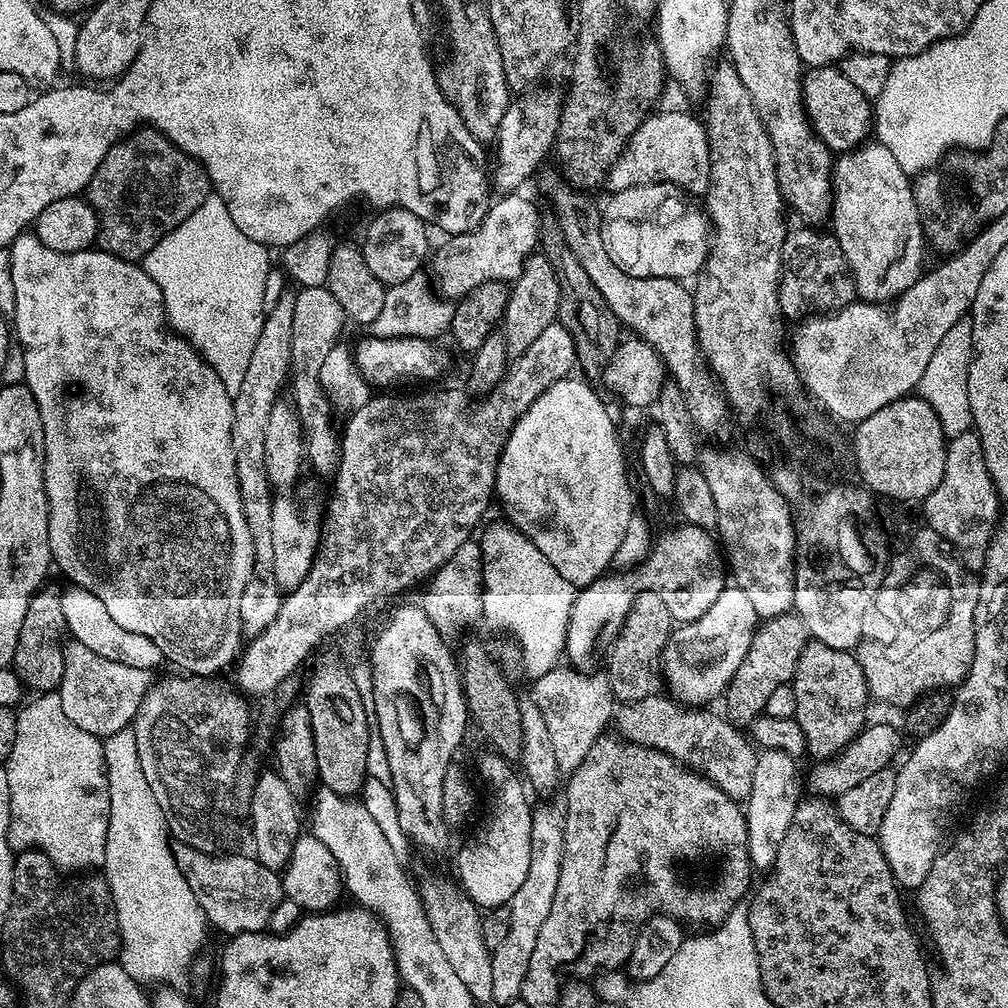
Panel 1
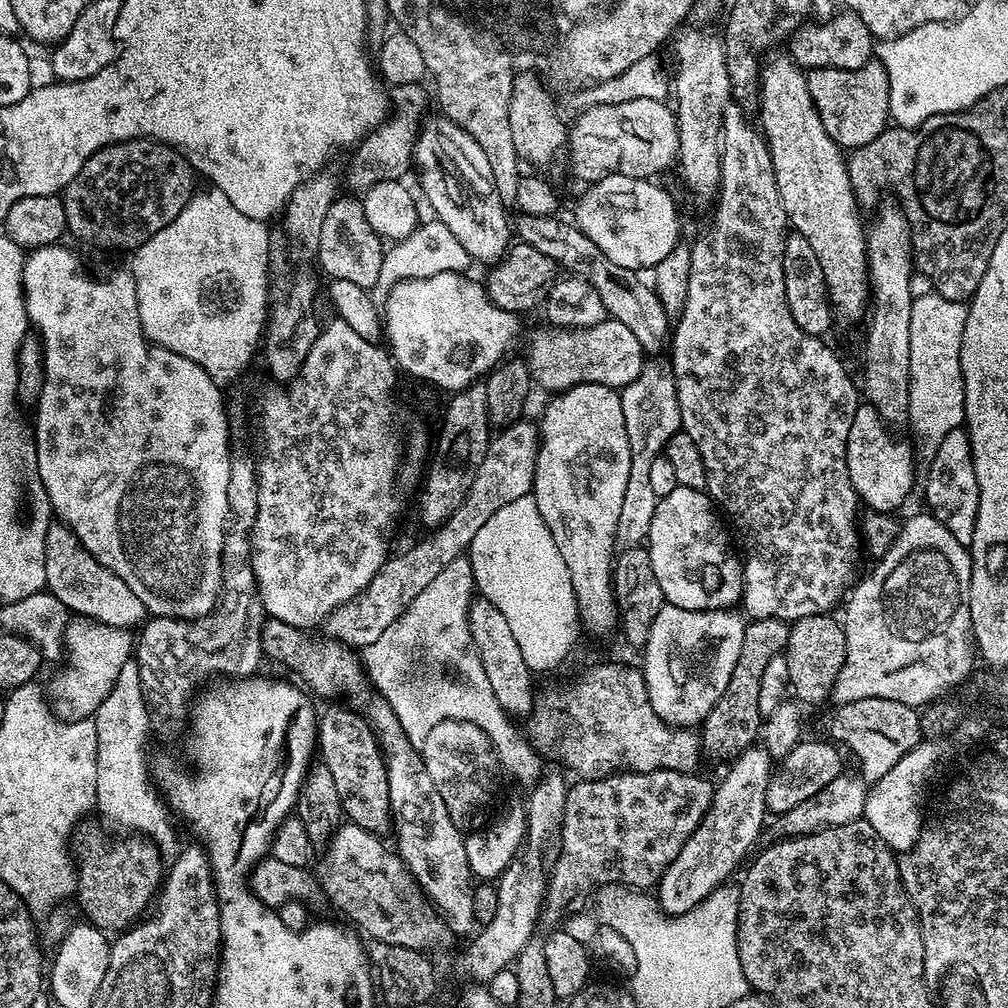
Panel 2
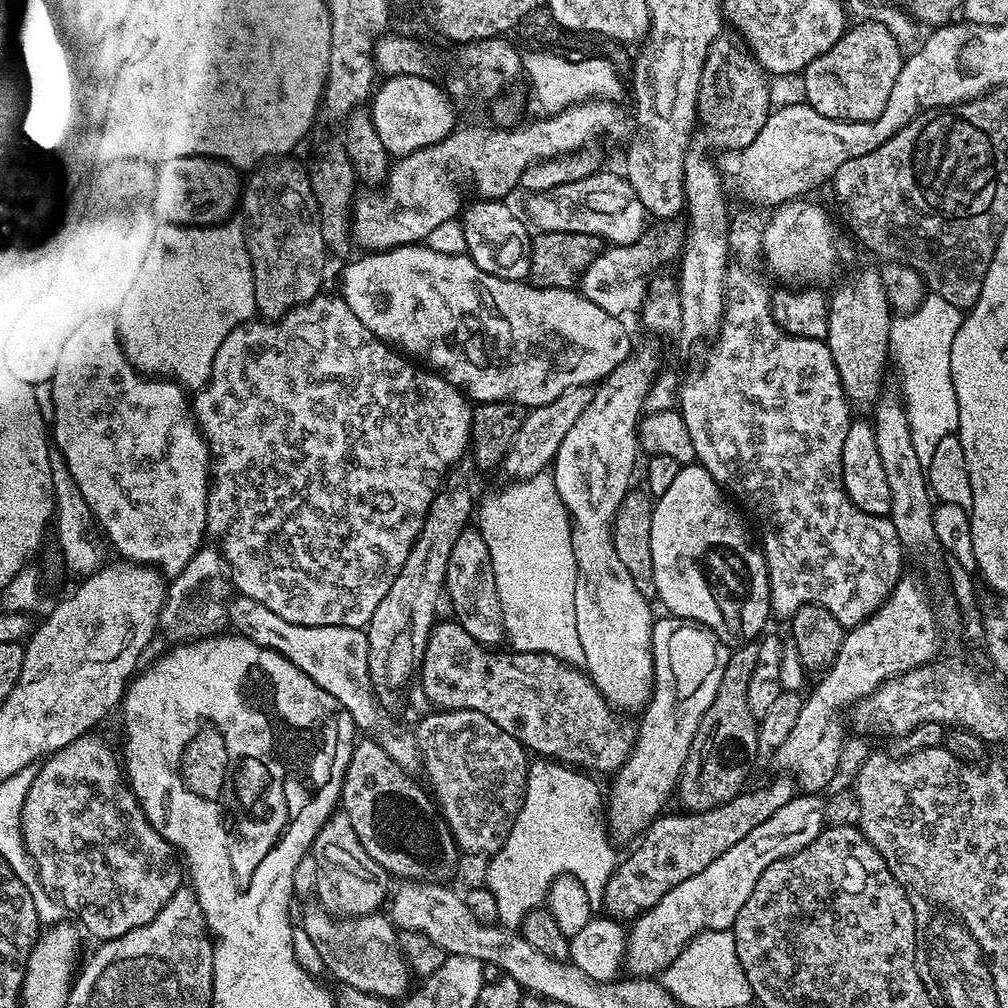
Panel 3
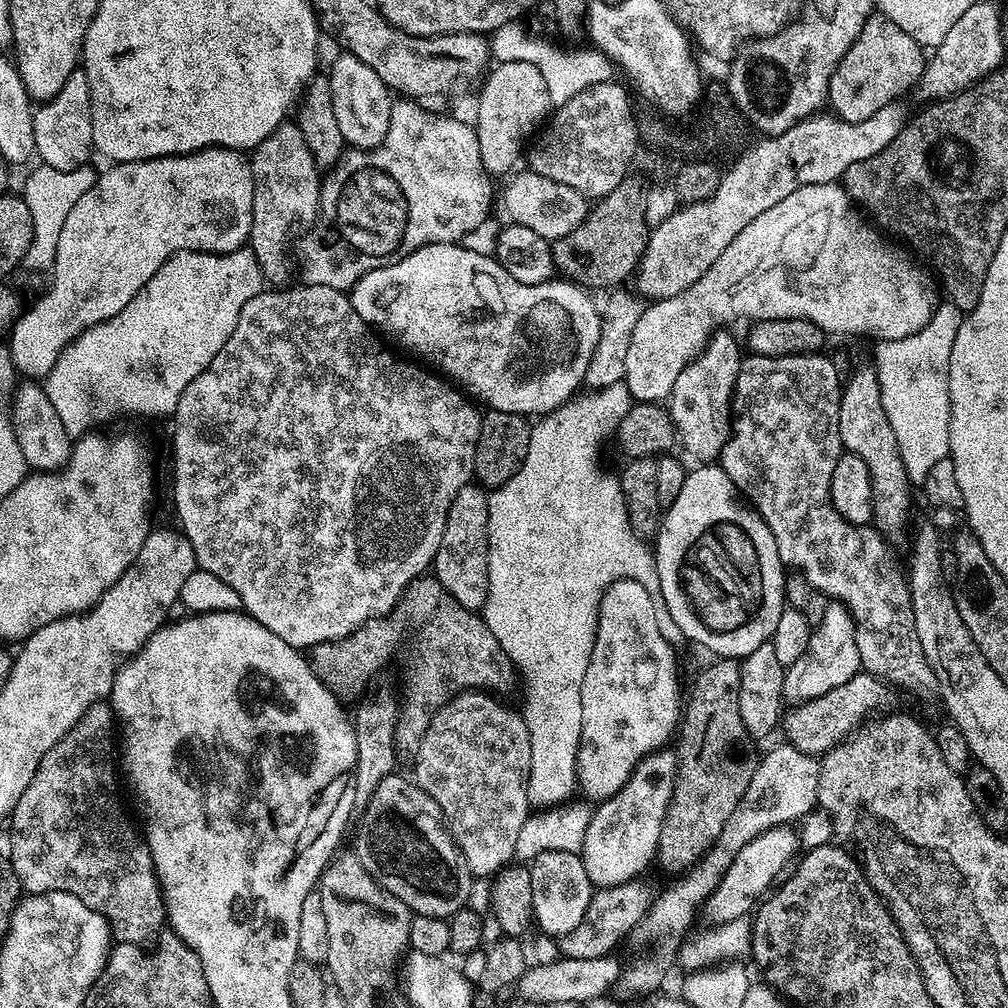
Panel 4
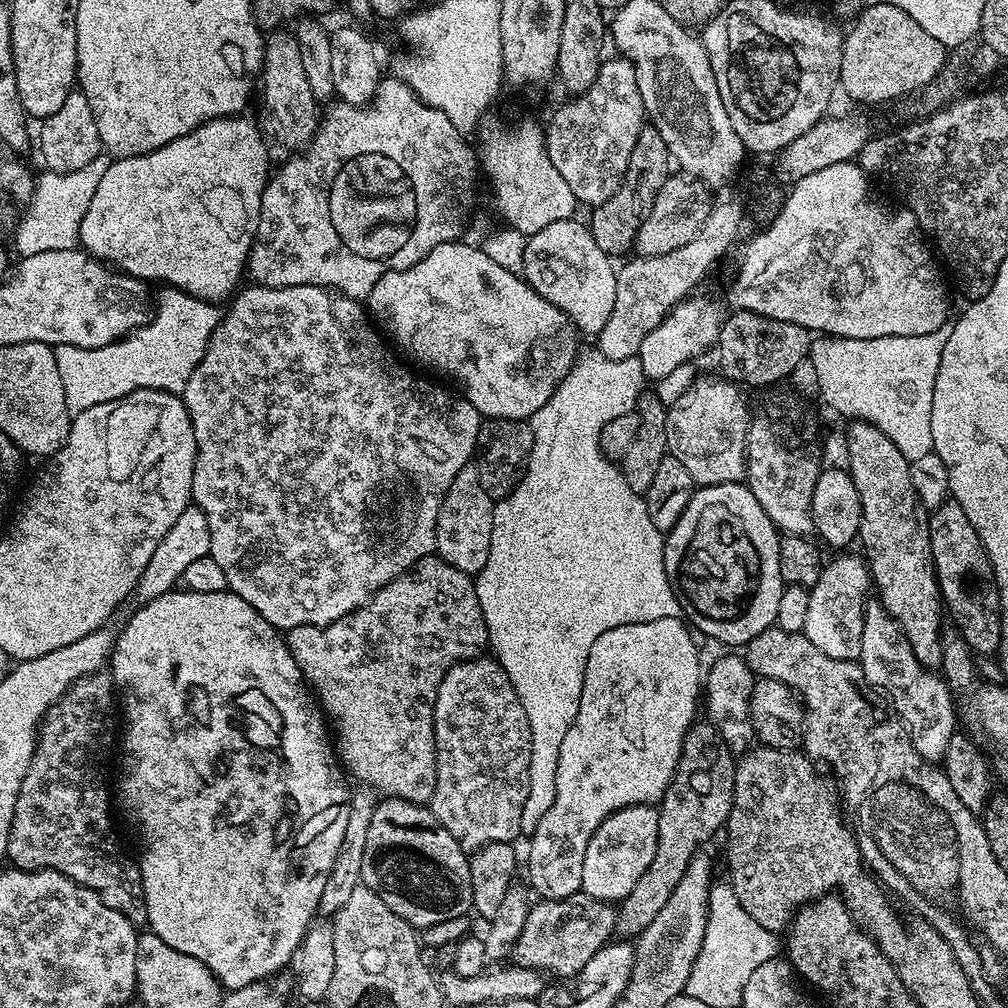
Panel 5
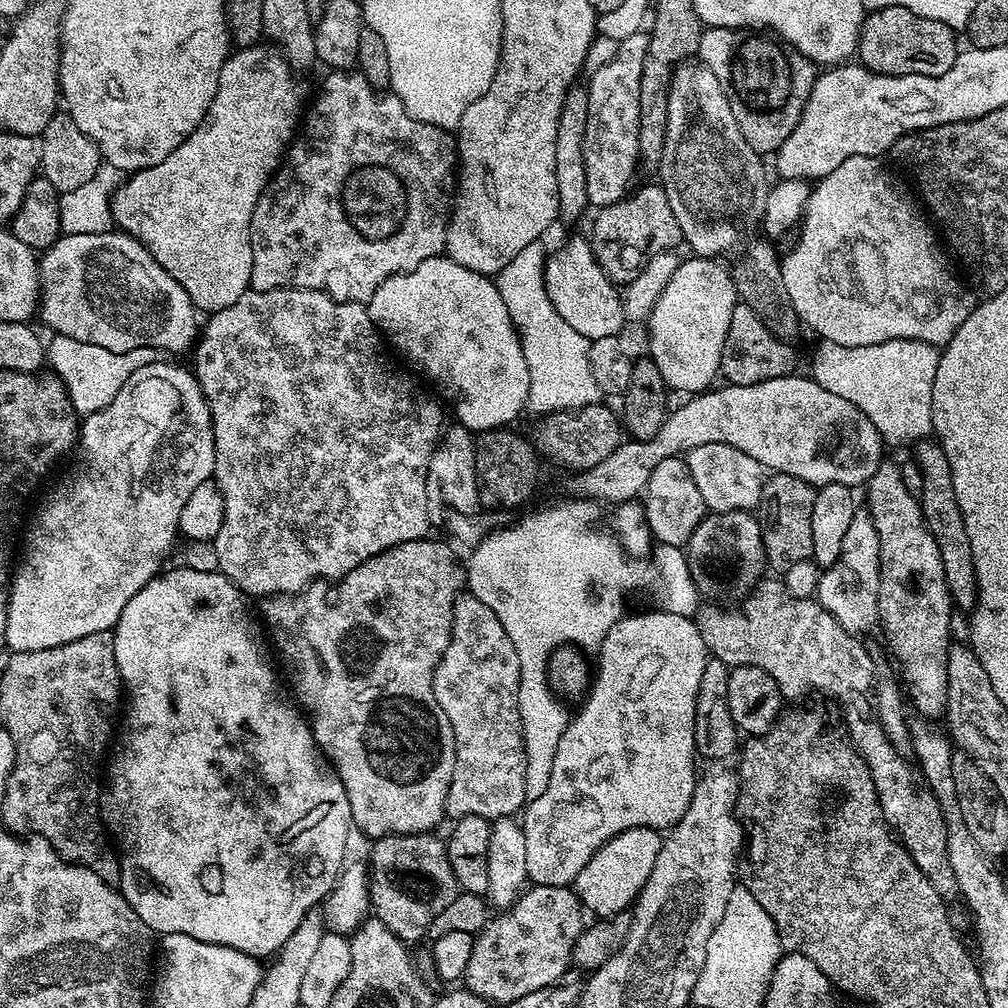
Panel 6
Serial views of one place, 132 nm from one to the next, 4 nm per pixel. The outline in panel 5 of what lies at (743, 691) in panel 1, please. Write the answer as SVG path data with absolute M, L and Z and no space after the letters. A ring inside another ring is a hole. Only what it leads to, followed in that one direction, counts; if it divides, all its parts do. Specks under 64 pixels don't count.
M711 722L693 723L684 736L684 745L674 778L658 805L658 850L634 890L619 901L616 914L615 935L620 938L639 938L658 918L662 906L686 874L686 866L692 857L716 831L728 822L734 798L734 774L737 757L722 742L718 730ZM632 936L632 937L628 937Z

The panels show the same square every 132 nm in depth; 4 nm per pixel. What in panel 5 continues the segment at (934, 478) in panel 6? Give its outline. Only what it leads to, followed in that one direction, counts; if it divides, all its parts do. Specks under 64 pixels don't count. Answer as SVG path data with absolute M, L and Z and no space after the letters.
M949 498L944 504L928 513L930 550L936 567L936 581L940 583L943 607L952 615L955 631L968 644L977 657L995 657L1000 650L1002 614L996 579L990 566L990 558L974 530L966 510Z

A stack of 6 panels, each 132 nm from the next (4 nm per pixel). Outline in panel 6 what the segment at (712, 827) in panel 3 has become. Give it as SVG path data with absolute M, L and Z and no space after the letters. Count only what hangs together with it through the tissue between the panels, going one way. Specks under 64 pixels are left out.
M532 884L511 908L501 911L500 917L493 919L484 931L475 937L473 956L463 976L467 991L478 994L489 1005L507 1006L533 990L542 990L551 984L559 985L564 971L572 964L572 951L586 927L586 909L579 896L571 887Z

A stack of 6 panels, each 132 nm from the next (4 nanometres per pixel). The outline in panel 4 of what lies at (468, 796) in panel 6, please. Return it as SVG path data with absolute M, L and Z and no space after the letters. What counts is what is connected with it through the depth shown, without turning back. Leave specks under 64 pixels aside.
M469 690L460 692L434 714L422 742L416 747L416 784L440 807L440 816L466 858L473 877L492 878L513 863L518 834L530 815L528 779L530 778L530 734L523 715L503 704L495 695Z

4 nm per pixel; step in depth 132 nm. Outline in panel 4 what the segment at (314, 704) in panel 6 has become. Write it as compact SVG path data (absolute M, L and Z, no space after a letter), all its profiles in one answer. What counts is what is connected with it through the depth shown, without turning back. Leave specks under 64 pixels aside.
M425 574L419 576L416 580L413 580L409 584L408 588L400 596L400 601L397 602L395 608L386 616L379 616L376 620L367 620L364 624L361 624L358 630L354 630L349 636L342 638L341 640L331 640L325 644L318 644L315 648L311 649L310 652L310 663L312 669L316 671L316 677L328 687L334 695L340 697L341 701L349 702L348 700L355 701L357 698L365 695L368 683L375 678L380 672L380 667L391 658L396 652L396 647L404 640L404 632L416 632L416 641L412 644L412 661L408 664L408 673L404 676L404 696L402 692L402 707L400 710L400 717L396 723L396 747L401 753L408 752L408 754L415 753L416 747L422 742L422 734L426 734L426 726L430 726L430 722L434 718L434 714L438 714L438 710L442 706L446 706L446 702L450 702L460 692L467 692L469 690L479 690L489 694L504 694L500 692L508 692L512 687L517 687L518 684L518 669L512 660L506 654L506 650L502 650L500 641L498 638L494 638L494 634L490 634L490 626L486 626L483 615L466 610L466 606L462 606L462 602L458 602L458 598L454 598L454 594L450 594L446 590L446 586L442 586L442 582L436 580L435 575Z

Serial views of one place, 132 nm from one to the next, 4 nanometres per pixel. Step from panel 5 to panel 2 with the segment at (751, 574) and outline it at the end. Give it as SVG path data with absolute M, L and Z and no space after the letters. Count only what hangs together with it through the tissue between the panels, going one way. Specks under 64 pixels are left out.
M676 487L657 503L646 549L667 603L682 610L719 612L731 609L735 605L732 603L743 597L742 560L728 549L719 519L713 501L704 490Z

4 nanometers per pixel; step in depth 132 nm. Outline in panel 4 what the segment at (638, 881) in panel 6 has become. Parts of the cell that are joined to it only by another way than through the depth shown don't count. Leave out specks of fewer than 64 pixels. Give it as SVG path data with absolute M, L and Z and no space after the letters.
M672 750L651 752L638 762L630 778L609 798L595 805L586 827L582 849L582 871L596 888L618 886L637 879L656 858L662 822L670 806L676 781L676 754Z

